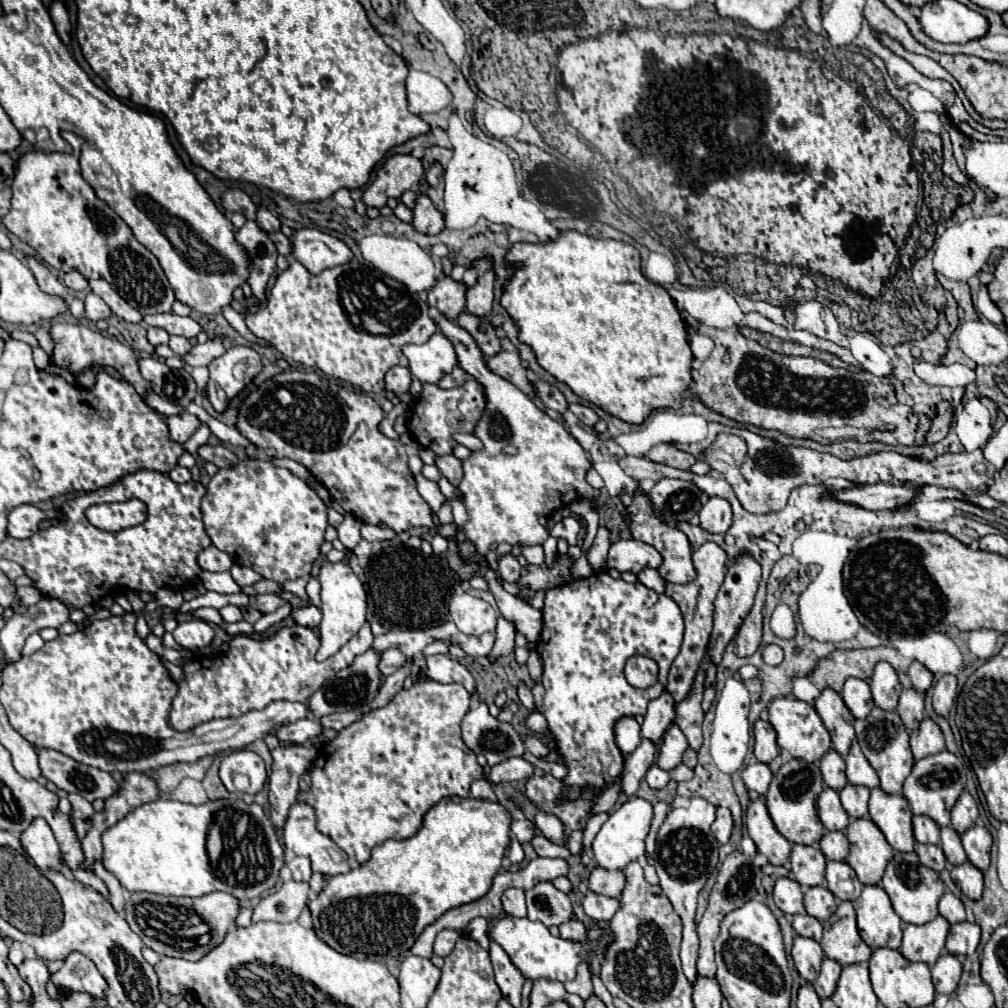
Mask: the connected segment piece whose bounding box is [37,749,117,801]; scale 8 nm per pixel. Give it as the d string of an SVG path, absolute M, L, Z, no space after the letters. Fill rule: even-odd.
M37 749L37 757L43 775L67 793L79 793L93 801L99 797L107 799L117 791L117 781L109 773L83 765L55 749Z

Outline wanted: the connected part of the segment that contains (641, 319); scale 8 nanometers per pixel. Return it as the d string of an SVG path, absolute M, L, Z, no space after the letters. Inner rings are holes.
M561 231L557 235L557 239L547 241L547 243L515 243L509 253L505 255L505 265L511 267L511 279L505 281L503 285L503 293L501 293L501 305L505 307L505 311L511 315L511 319L515 321L515 325L519 327L519 341L529 345L537 357L537 363L551 373L557 381L569 385L569 389L585 399L595 403L597 407L601 407L605 413L627 421L627 423L643 423L651 411L661 409L661 407L671 407L671 409L679 409L681 401L683 401L683 391L691 385L691 363L693 363L693 355L687 343L687 329L685 323L673 303L673 299L669 297L669 293L657 285L651 283L649 279L643 277L641 273L641 255L639 251L623 241L613 241L613 239L593 239L589 235L577 233L577 231Z

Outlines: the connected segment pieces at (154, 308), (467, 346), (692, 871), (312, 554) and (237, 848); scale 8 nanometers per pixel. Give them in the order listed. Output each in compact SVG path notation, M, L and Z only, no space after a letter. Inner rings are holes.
M25 151L15 161L11 209L3 225L31 245L45 265L61 271L79 271L89 279L99 275L139 313L155 315L171 311L173 289L157 257L141 245L129 225L101 199L81 177L79 153Z
M441 315L435 317L435 321L441 325L443 335L453 343L457 365L483 387L487 401L485 411L473 429L473 435L483 441L483 449L473 451L463 459L463 479L457 485L459 499L469 517L461 527L463 537L483 555L493 543L523 547L543 545L549 533L539 523L541 515L549 517L577 497L599 497L601 491L585 481L591 461L565 425L553 421L523 391L485 371L485 357L465 329L455 321L449 323L449 319L441 319Z
M701 797L689 799L687 807L673 807L667 813L667 819L661 825L661 831L657 835L657 847L655 847L655 857L653 857L655 859L653 867L657 869L659 885L683 923L681 961L683 961L683 973L687 981L691 983L691 987L697 981L695 961L697 961L697 951L699 951L699 937L697 937L695 923L693 923L695 909L697 909L697 895L703 889L709 873L717 867L719 843L715 835L711 833L713 819L715 819L715 807Z
M245 459L229 469L219 469L211 477L207 495L203 499L203 523L209 539L221 551L225 551L233 563L249 567L263 575L265 579L285 583L289 579L303 577L311 573L315 559L319 557L319 547L323 543L323 533L327 527L327 507L317 497L309 485L291 475L287 469L279 469L263 459Z
M161 799L141 803L121 821L109 827L101 839L103 839L103 867L119 879L121 887L125 887L131 893L147 891L175 897L201 897L211 891L225 891L235 895L239 901L249 901L253 897L259 897L263 891L271 889L279 879L279 869L283 867L283 845L281 839L277 837L277 831L273 831L273 825L269 823L269 817L265 815L263 807L259 807L257 803L245 805L241 799L237 801L219 799L209 801L205 805L189 805L181 801ZM213 821L221 823L223 835L223 853L219 861L211 861L205 847L207 831Z

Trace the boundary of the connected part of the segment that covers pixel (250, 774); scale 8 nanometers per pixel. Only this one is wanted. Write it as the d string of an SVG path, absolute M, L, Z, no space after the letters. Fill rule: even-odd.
M239 749L229 753L219 767L219 777L223 781L223 785L227 787L230 793L248 793L255 795L263 789L265 781L267 781L267 769L265 769L265 761L249 751L249 749ZM244 775L249 779L249 787L245 791L237 791L234 785L234 777Z

